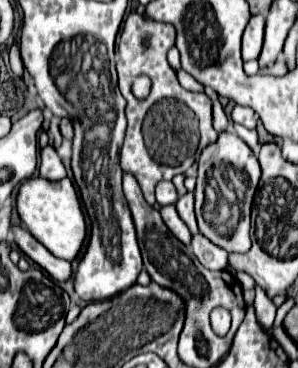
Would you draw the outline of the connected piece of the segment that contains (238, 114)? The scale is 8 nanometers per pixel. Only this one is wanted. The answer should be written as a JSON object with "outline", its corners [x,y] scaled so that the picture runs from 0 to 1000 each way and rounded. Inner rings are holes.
{"outline":[[[785,288],[779,299],[779,326],[792,337],[812,337],[826,348],[859,348],[859,321],[852,321],[852,299],[826,293],[826,288]]]}

